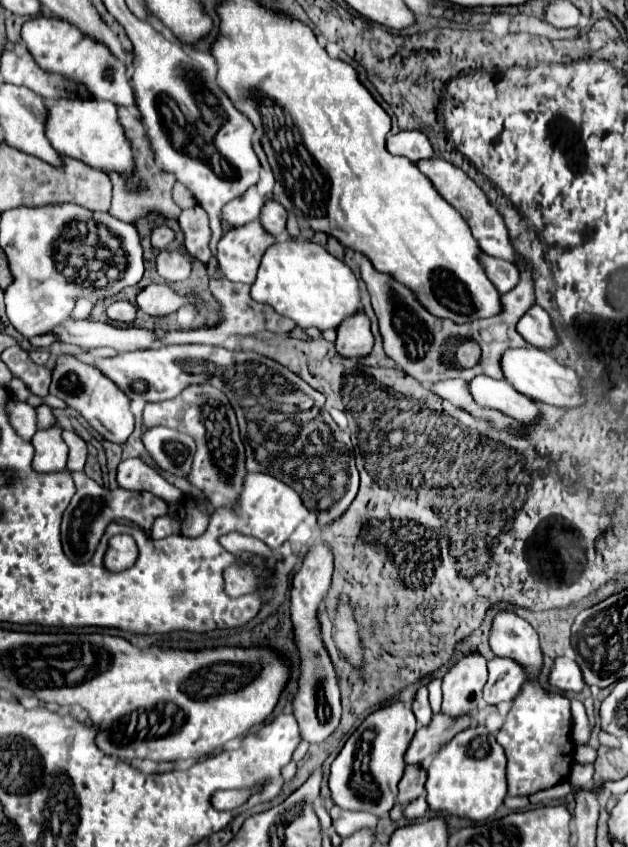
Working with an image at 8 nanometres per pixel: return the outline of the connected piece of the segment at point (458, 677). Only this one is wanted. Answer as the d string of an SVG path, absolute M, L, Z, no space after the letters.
M468 654L442 678L442 714L462 718L482 706L482 688L488 680L486 660L480 654Z

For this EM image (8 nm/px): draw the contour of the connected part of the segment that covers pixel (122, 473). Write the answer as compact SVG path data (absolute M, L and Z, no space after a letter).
M128 458L118 464L118 484L128 490L150 490L152 494L164 498L168 504L176 504L184 496L180 488L166 482L152 466L140 458Z

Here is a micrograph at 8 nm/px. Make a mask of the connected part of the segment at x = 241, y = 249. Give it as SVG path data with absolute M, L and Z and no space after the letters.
M258 220L230 228L216 246L216 258L224 276L232 282L254 284L260 258L272 240L274 236L270 236Z

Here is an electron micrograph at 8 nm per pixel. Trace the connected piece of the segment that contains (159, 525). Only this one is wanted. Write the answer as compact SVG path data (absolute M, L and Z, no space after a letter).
M170 516L156 518L152 528L150 528L152 538L164 538L164 536L178 534L178 532L180 532L180 522L174 522L174 518L170 518Z

